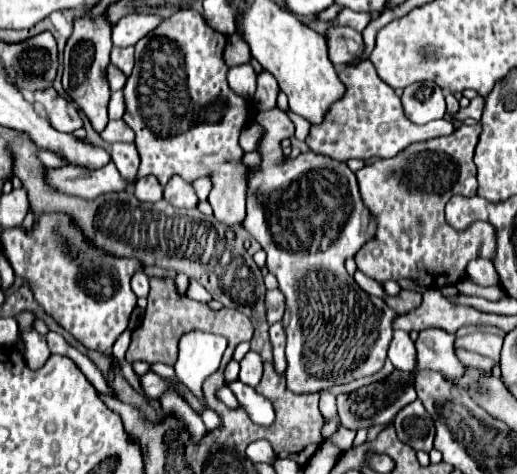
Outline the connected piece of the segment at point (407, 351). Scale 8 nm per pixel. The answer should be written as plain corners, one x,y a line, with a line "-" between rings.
396,330
392,336
392,342
388,346
388,358
394,364
396,370
412,372
412,360
416,360
416,348
410,340
408,332

